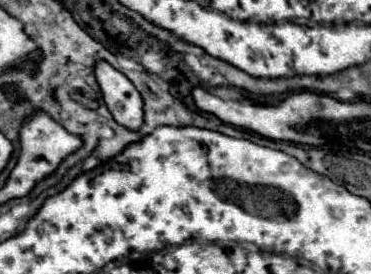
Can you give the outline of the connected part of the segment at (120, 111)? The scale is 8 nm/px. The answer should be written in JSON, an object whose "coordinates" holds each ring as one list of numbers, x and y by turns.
{"coordinates":[[104,61,96,65,96,79,114,121,126,129,140,131,144,125,144,101,132,81]]}

